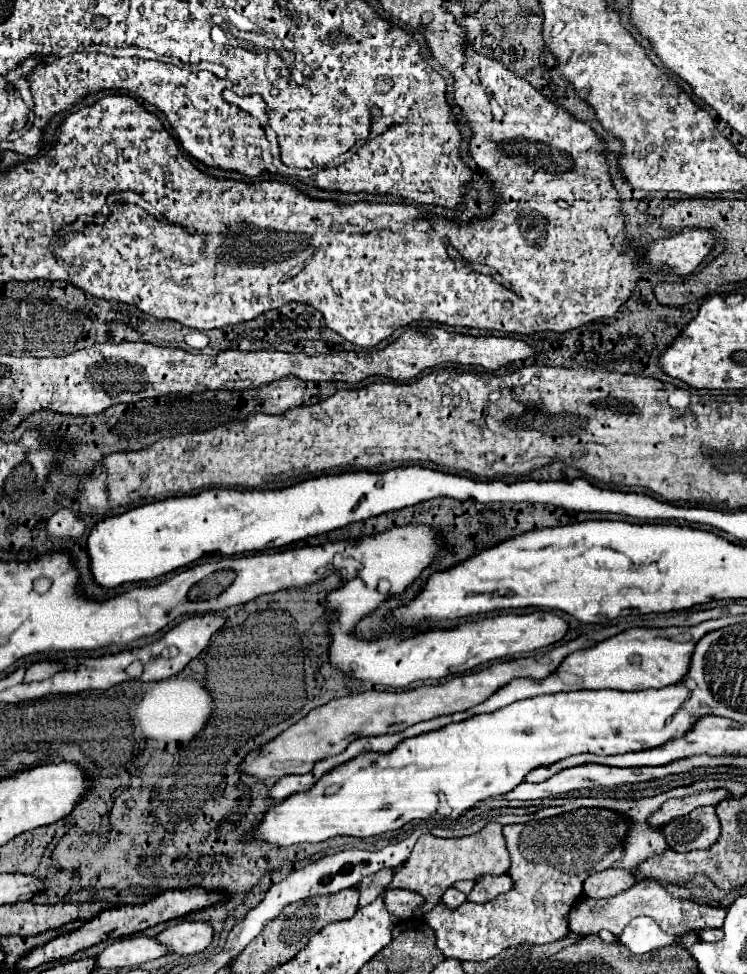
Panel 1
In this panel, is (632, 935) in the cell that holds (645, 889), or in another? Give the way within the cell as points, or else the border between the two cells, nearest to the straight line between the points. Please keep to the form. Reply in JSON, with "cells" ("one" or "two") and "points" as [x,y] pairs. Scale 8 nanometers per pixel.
{"cells":"two","points":[[619,938],[625,927],[633,919],[640,916],[654,919],[662,930],[679,937]]}

